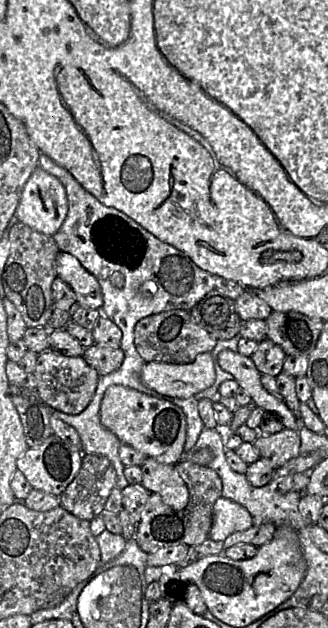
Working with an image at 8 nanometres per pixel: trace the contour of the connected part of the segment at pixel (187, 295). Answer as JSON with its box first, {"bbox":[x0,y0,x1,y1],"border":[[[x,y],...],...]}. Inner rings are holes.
{"bbox":[38,153,241,490],"border":[[[43,153],[39,154],[38,167],[59,179],[66,190],[68,200],[67,216],[52,236],[60,251],[76,257],[81,265],[99,282],[103,295],[101,314],[112,320],[122,331],[120,348],[124,352],[124,361],[116,371],[100,376],[95,395],[84,411],[77,415],[70,415],[54,410],[52,414],[63,422],[71,425],[79,434],[82,442],[83,454],[100,454],[107,457],[116,471],[116,487],[120,490],[129,485],[124,476],[124,464],[119,457],[121,441],[104,427],[100,421],[100,405],[105,391],[111,385],[123,385],[157,399],[165,400],[180,407],[186,417],[186,439],[184,452],[190,451],[195,445],[204,428],[198,412],[198,402],[203,398],[214,400],[218,396],[218,388],[223,381],[234,380],[234,377],[224,371],[218,363],[218,354],[224,349],[237,351],[237,344],[241,338],[238,333],[228,340],[218,339],[211,351],[215,369],[214,383],[189,398],[174,398],[160,394],[147,387],[141,380],[141,370],[146,363],[137,352],[134,345],[134,327],[142,318],[172,309],[190,309],[215,288],[214,274],[198,267],[186,254],[174,246],[159,240],[134,219],[114,207],[103,205],[91,193],[76,181],[65,168],[55,163]],[[134,243],[140,255],[138,258],[122,257],[124,244]]]}

